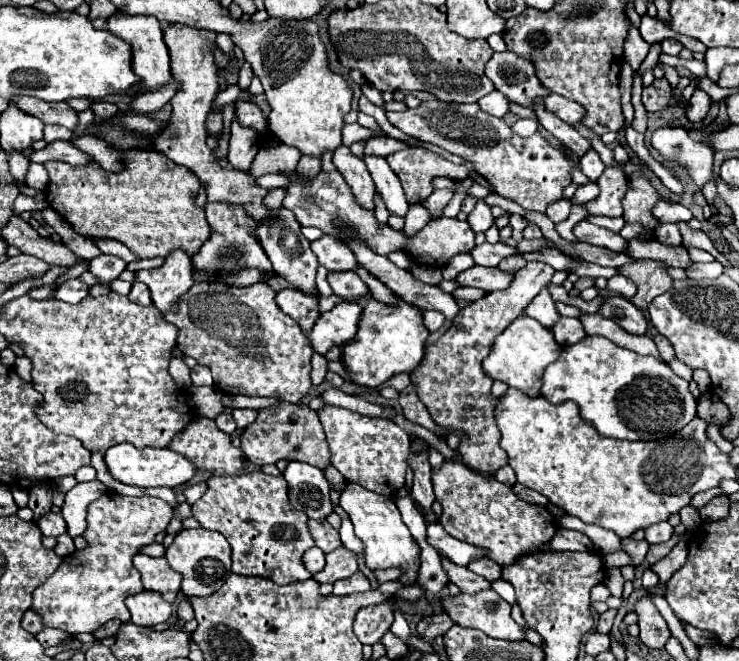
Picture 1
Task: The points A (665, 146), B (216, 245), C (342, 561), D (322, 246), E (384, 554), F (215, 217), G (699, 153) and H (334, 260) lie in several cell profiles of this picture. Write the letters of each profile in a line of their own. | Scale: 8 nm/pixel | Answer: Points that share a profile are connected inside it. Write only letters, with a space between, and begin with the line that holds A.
A G
B F
C
D H
E

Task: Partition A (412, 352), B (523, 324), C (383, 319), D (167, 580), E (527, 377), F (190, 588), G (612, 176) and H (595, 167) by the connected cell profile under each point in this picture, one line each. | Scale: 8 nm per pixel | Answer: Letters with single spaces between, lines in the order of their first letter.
A C
B E
D
F
G
H

